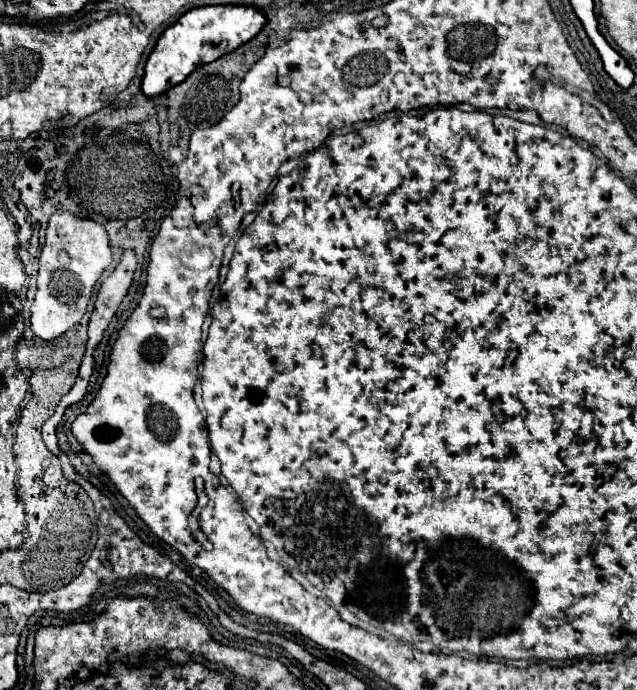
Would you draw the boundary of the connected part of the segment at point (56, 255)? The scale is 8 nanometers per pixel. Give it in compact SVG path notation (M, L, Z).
M58 209L52 213L46 233L46 245L40 255L38 289L30 309L30 329L36 337L52 341L74 327L86 313L90 295L102 273L112 263L108 233L96 221L76 219L72 213Z

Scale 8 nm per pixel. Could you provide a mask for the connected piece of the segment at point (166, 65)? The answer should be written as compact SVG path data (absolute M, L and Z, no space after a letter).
M208 5L196 7L184 13L172 27L168 27L158 39L154 51L148 57L146 73L142 79L142 91L146 97L156 97L166 93L170 87L182 83L192 71L216 59L216 49L222 41L228 41L226 51L234 51L244 45L252 37L260 33L266 17L254 7L238 7L238 5Z

